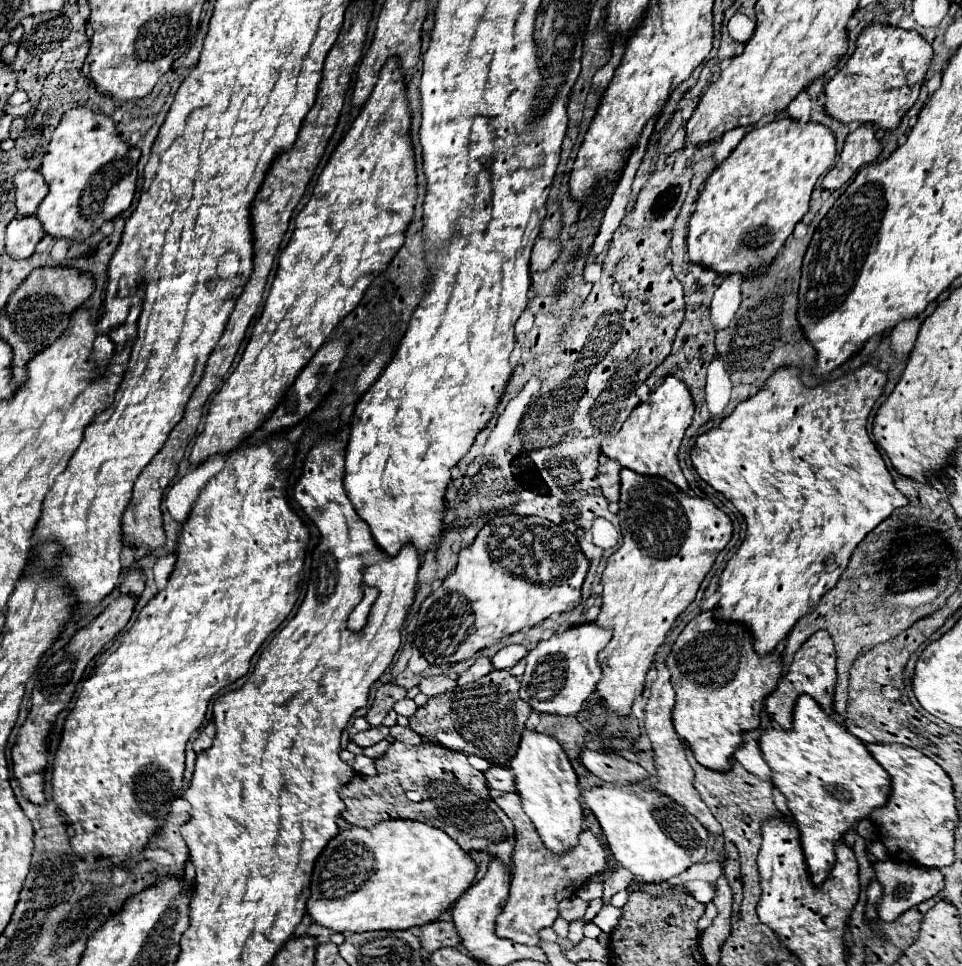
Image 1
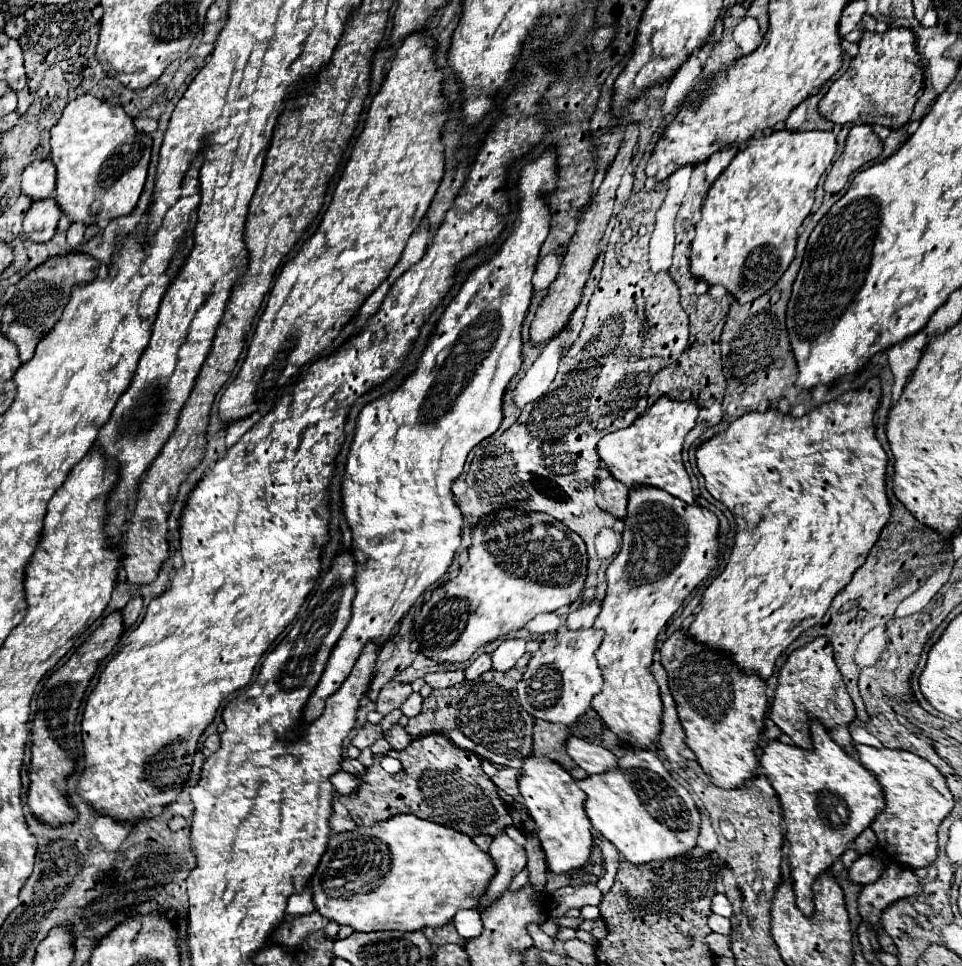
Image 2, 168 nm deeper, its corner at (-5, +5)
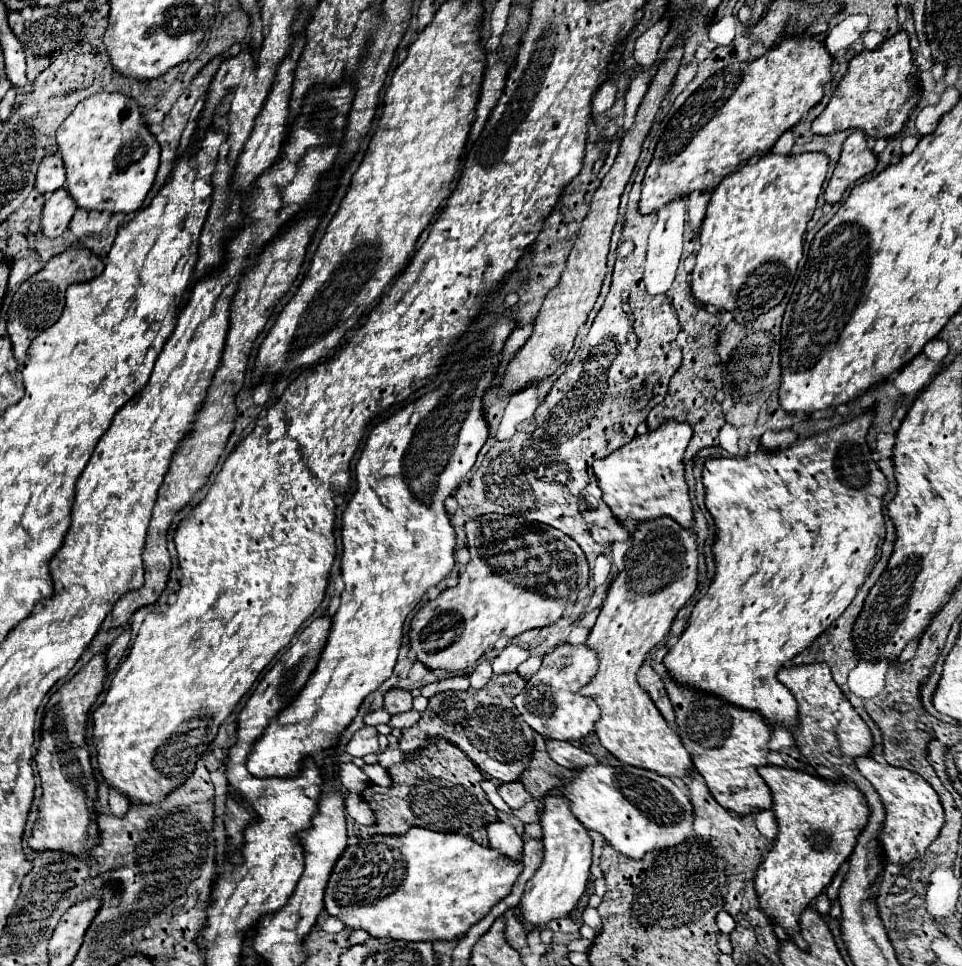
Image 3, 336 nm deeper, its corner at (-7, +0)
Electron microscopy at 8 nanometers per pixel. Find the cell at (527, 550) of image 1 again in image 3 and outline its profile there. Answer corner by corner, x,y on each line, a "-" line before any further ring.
483,516
465,524
471,562
457,586
423,606
411,620
409,640
417,660
427,668
457,672
473,666
499,636
519,636
529,628
549,626
559,620
589,582
589,566
575,540
557,528
525,522
489,538

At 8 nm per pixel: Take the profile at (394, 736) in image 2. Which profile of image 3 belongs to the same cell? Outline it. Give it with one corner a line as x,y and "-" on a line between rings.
391,740
391,744
385,748
385,752
379,754
379,764
381,764
383,768
389,768
389,766
393,766
393,764
403,762
405,758
407,758
407,756
401,752
399,740

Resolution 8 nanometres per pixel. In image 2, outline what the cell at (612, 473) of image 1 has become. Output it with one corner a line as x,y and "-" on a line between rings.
597,469
595,473
595,487
599,491
595,491
595,499
597,499
597,505
611,513
613,517
617,519
623,519
625,517
625,511
627,511
627,487
623,483
619,483
617,479
613,479
609,475
607,469

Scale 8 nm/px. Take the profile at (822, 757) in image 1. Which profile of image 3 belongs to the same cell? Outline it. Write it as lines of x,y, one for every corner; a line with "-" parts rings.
771,764
759,766
759,774
771,788
779,834
765,860
759,864
755,888
761,908
773,922
783,926
787,936
795,938
799,946
805,948
807,944
801,938
799,922
801,912
831,884
837,870
853,854
857,836
869,820
867,798
849,778
831,782
803,770

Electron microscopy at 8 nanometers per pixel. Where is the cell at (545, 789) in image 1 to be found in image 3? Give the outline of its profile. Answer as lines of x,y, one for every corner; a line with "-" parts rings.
545,794
543,808
539,812
539,822
543,828
543,862
533,874
533,878
525,886
525,894
521,898
521,912
525,922
531,926
545,926
553,918
567,916
581,894
585,892
591,868
591,850
593,840
587,828
573,816
571,800
565,794

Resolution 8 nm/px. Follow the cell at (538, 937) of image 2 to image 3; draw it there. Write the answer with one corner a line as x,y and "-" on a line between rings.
507,908
505,920
507,920
507,942
509,942
513,948
517,948
517,950
527,948
527,934
525,934
525,928
523,928
523,924
515,918
513,908

